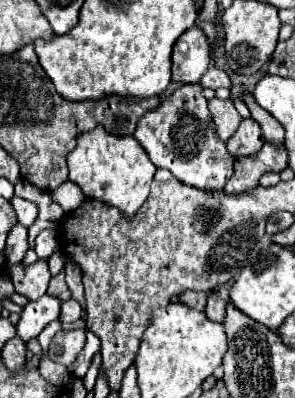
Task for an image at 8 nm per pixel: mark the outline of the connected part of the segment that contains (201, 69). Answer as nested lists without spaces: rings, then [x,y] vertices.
[[[192,27],[178,37],[172,51],[172,81],[198,83],[210,67],[210,43],[200,27]]]

